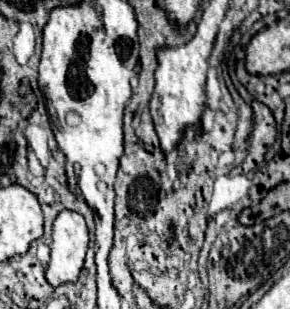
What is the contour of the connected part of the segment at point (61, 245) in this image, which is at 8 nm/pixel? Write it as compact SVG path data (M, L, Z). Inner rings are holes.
M64 210L52 228L52 254L46 268L46 280L52 286L76 282L88 250L88 228L78 212Z

